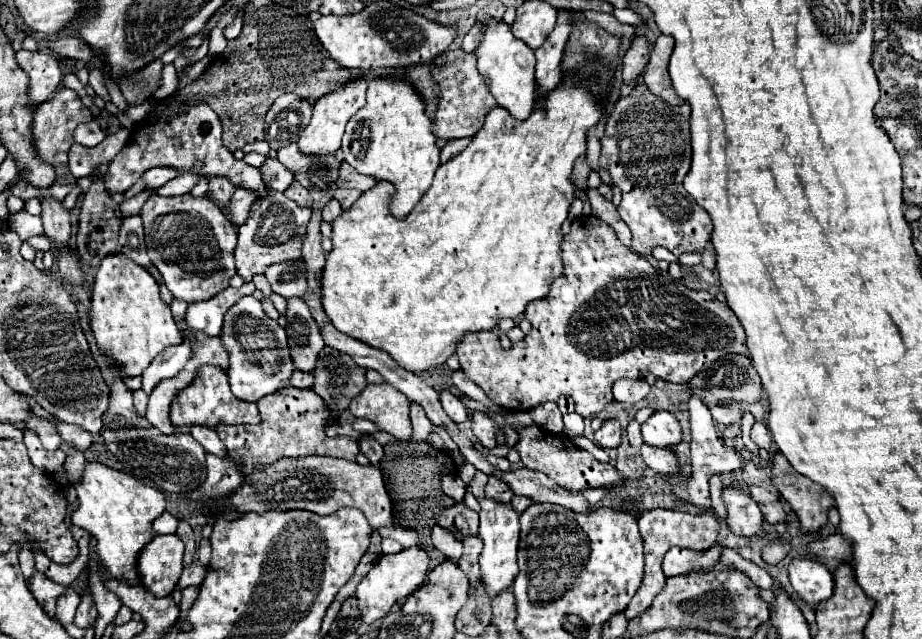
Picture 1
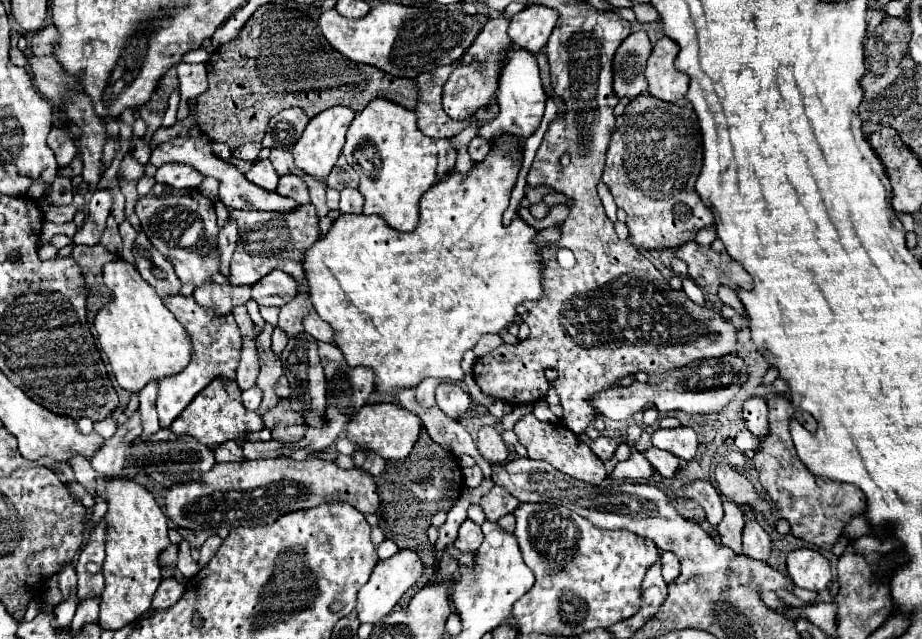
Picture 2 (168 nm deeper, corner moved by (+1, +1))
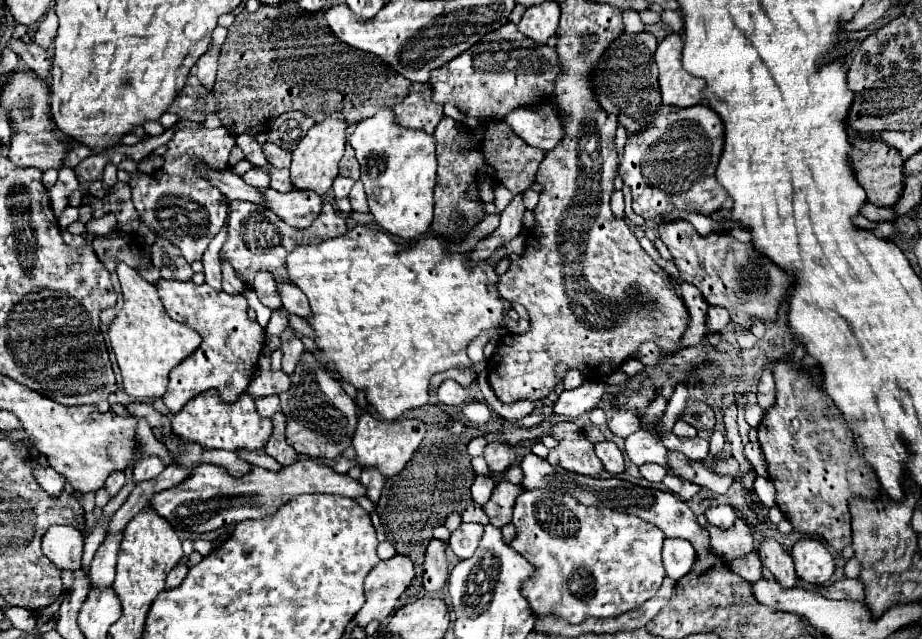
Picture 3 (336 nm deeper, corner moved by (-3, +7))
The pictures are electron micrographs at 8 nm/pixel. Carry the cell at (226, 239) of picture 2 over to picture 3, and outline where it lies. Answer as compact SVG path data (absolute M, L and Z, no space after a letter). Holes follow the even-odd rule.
M222 260L222 290L228 294L240 294L242 288L246 288L246 284L236 276L230 262Z

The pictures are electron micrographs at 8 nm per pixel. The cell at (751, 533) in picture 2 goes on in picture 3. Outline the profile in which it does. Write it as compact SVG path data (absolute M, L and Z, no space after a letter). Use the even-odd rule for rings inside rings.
M764 538L760 548L758 548L758 556L764 568L768 568L776 580L780 582L782 588L792 588L796 582L796 570L794 570L794 562L792 556L788 552L784 552L784 548L774 540L774 538Z

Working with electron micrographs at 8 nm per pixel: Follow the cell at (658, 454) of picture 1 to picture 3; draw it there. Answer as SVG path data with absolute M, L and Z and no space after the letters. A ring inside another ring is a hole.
M638 430L626 438L628 458L640 466L646 462L656 462L668 468L668 450L654 430Z

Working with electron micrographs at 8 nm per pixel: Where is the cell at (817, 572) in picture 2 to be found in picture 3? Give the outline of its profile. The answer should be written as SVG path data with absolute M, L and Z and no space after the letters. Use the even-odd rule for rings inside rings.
M802 538L792 546L792 558L798 578L824 584L834 574L834 558L826 546L816 538Z

